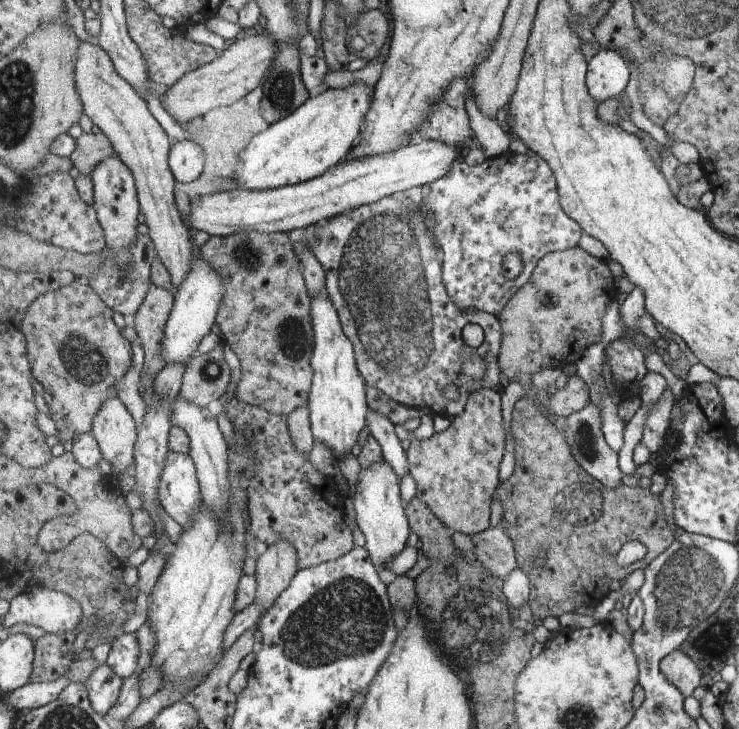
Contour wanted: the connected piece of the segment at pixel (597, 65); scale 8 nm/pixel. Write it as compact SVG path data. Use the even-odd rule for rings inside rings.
M600 48L588 62L588 89L595 100L605 103L613 97L620 98L629 84L628 62L615 49Z

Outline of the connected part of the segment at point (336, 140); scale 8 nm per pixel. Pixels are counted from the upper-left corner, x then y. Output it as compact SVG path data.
M355 82L343 90L325 89L299 106L291 116L271 124L257 134L239 154L231 176L237 186L251 192L263 192L305 183L323 176L332 167L348 159L357 138L363 131L376 86Z

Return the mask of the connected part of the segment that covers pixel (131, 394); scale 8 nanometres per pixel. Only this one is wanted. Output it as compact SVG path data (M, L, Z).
M139 342L131 344L133 348L133 364L120 381L116 382L114 389L119 400L123 400L123 404L129 408L135 426L140 428L144 414L147 412L147 404L142 400L139 384L142 368L144 367L145 353Z

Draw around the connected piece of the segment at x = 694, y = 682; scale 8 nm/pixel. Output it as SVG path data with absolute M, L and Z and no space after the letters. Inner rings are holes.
M677 648L677 650L665 656L664 660L661 660L660 668L669 678L669 681L681 690L684 697L693 696L693 692L699 686L701 676L699 676L697 664L685 652L681 652Z

